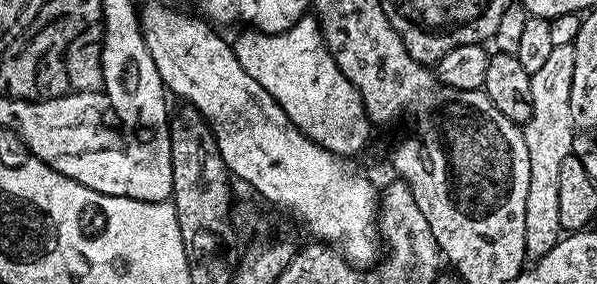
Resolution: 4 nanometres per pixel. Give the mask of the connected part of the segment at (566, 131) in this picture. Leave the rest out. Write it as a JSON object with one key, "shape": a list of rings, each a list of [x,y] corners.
{"shape":[[[573,43],[556,45],[544,66],[530,76],[530,118],[522,127],[524,145],[528,145],[528,201],[524,201],[524,245],[530,257],[541,257],[557,245],[564,232],[560,225],[560,165],[574,150],[574,122],[572,121],[572,73],[576,53]]]}

